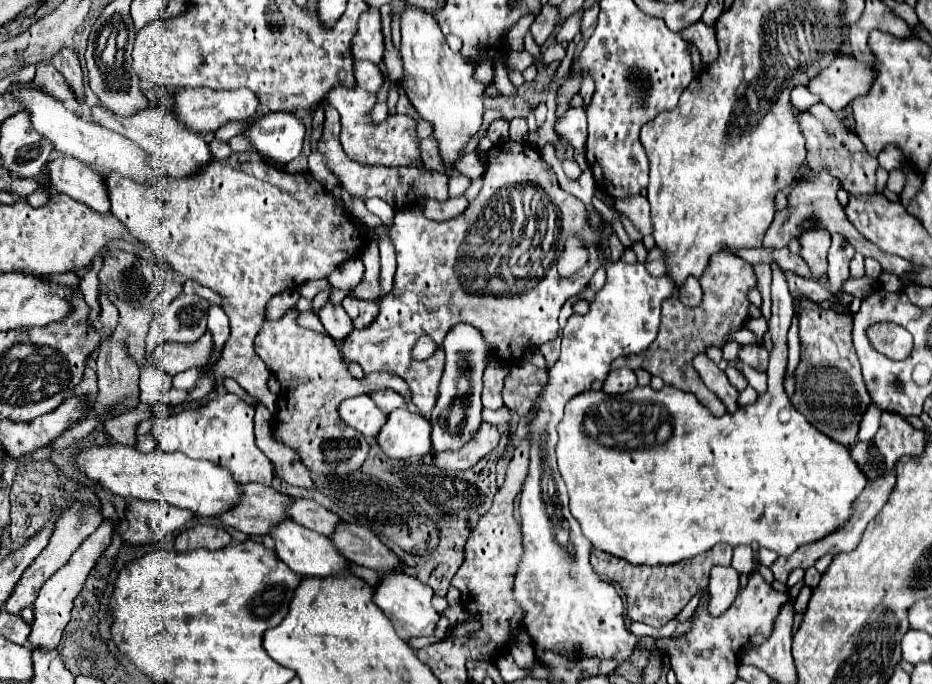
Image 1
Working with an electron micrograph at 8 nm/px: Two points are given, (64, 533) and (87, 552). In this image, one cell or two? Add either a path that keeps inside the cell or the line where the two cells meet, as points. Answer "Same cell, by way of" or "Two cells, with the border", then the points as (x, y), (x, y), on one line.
Two cells, with the border (31, 606), (34, 604), (36, 597), (38, 597), (42, 585), (60, 567), (68, 563), (74, 551), (105, 520)

